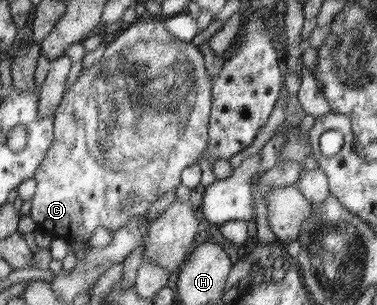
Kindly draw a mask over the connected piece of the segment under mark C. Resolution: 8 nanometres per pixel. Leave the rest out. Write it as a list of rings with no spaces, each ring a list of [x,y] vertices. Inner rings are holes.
[[[137,19],[125,26],[124,32],[108,44],[102,58],[84,72],[81,71],[74,84],[63,94],[54,113],[53,143],[33,178],[36,181],[36,192],[32,197],[30,218],[34,219],[41,231],[53,238],[64,239],[69,243],[82,243],[88,249],[91,248],[89,240],[98,227],[106,227],[112,233],[134,218],[147,218],[150,204],[164,194],[171,195],[172,192],[182,191],[182,183],[186,183],[182,175],[190,171],[190,166],[202,163],[209,138],[209,117],[212,115],[212,79],[214,75],[210,75],[210,67],[206,67],[206,51],[202,51],[201,45],[195,46],[178,39],[170,33],[163,21]],[[128,199],[130,204],[124,206],[124,201]]]

